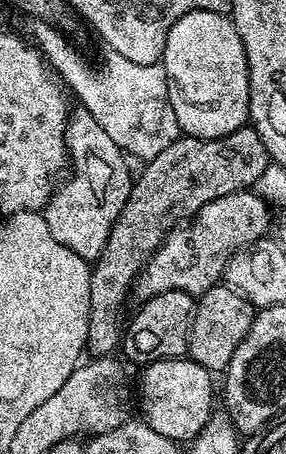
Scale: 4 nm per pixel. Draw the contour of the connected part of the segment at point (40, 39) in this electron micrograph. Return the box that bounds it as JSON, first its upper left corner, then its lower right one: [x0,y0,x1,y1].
[30,18,180,161]

